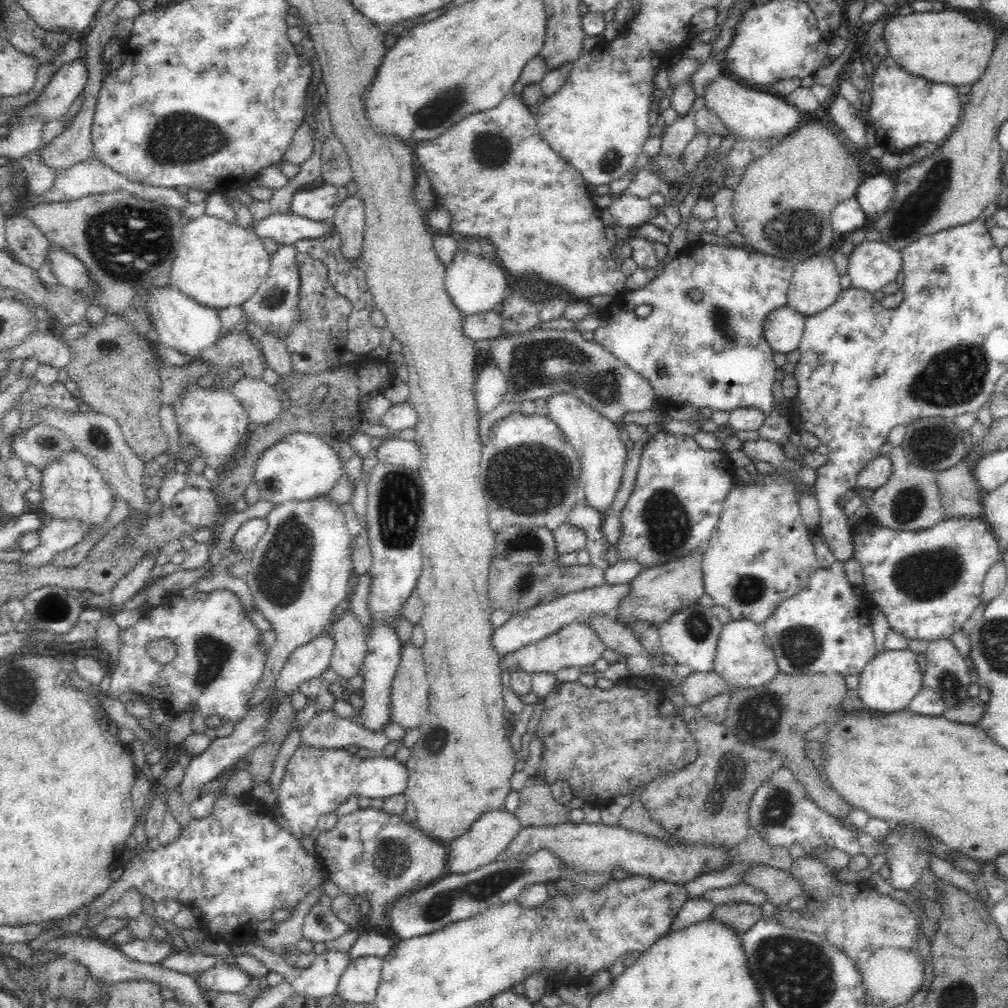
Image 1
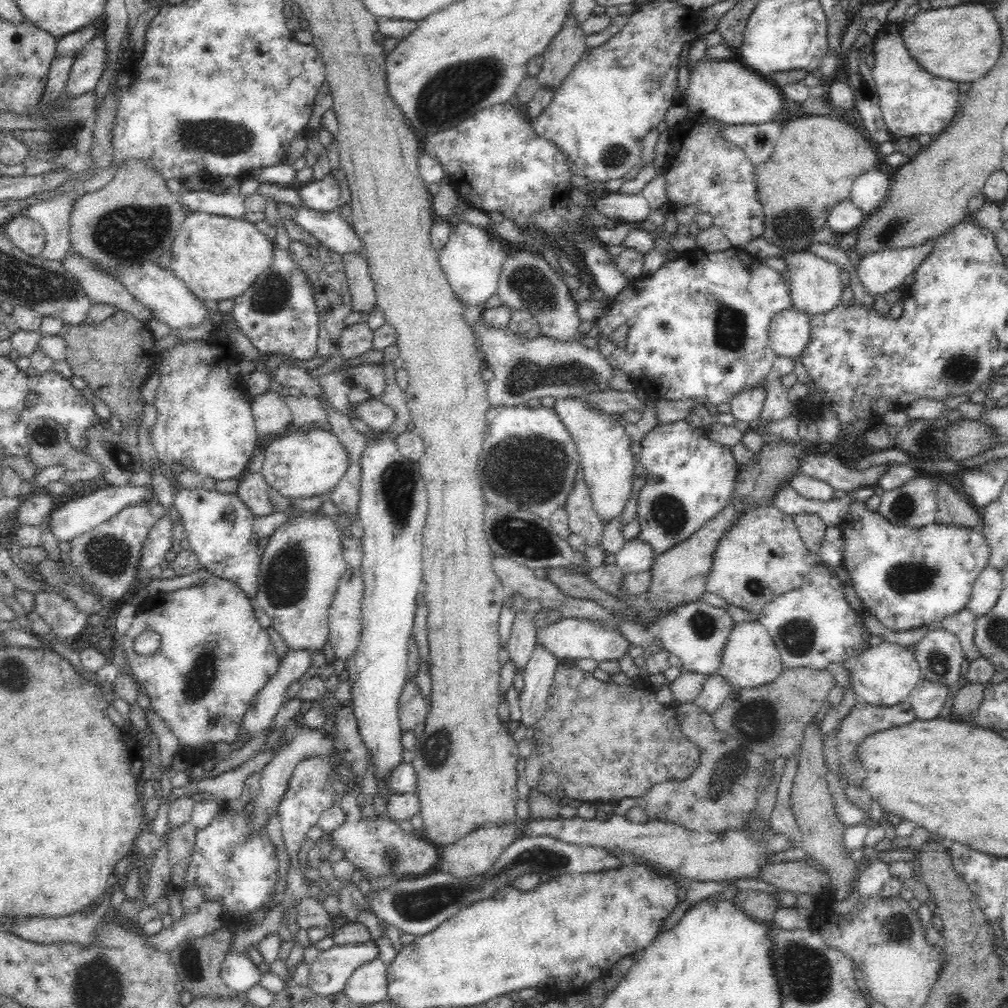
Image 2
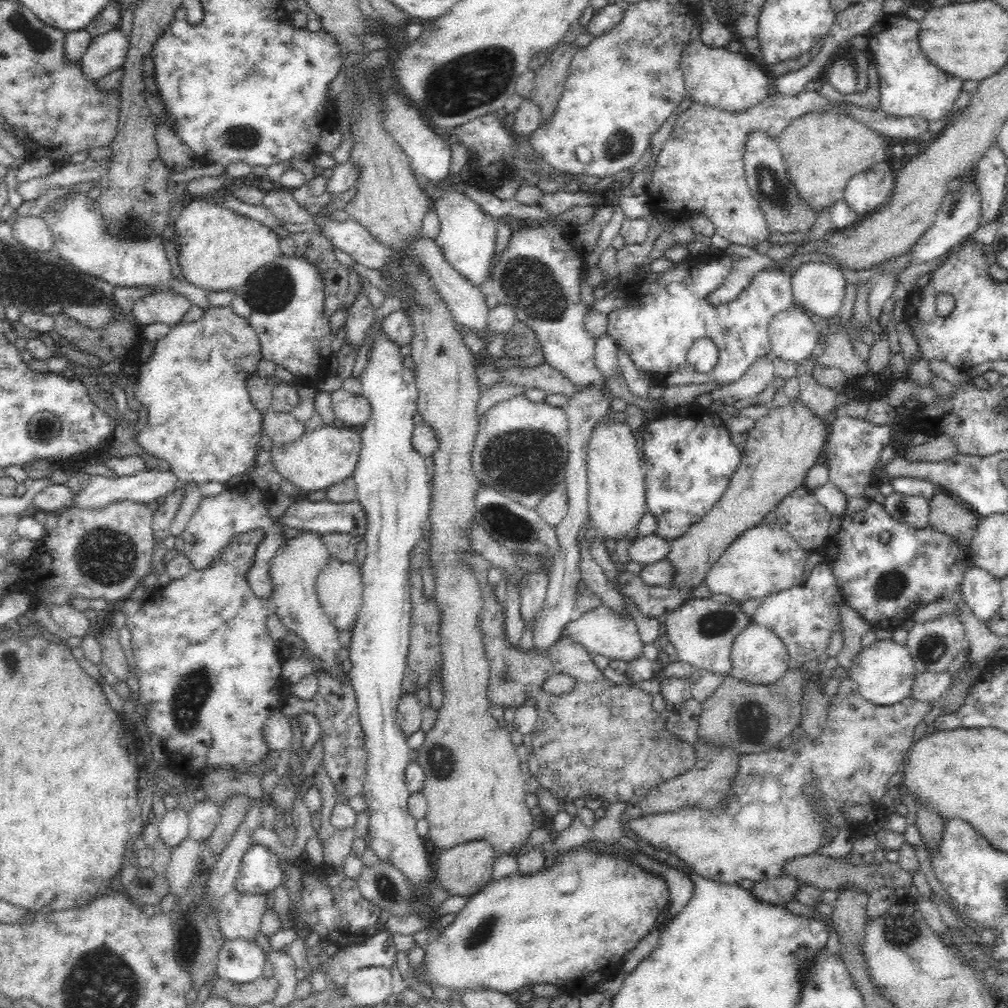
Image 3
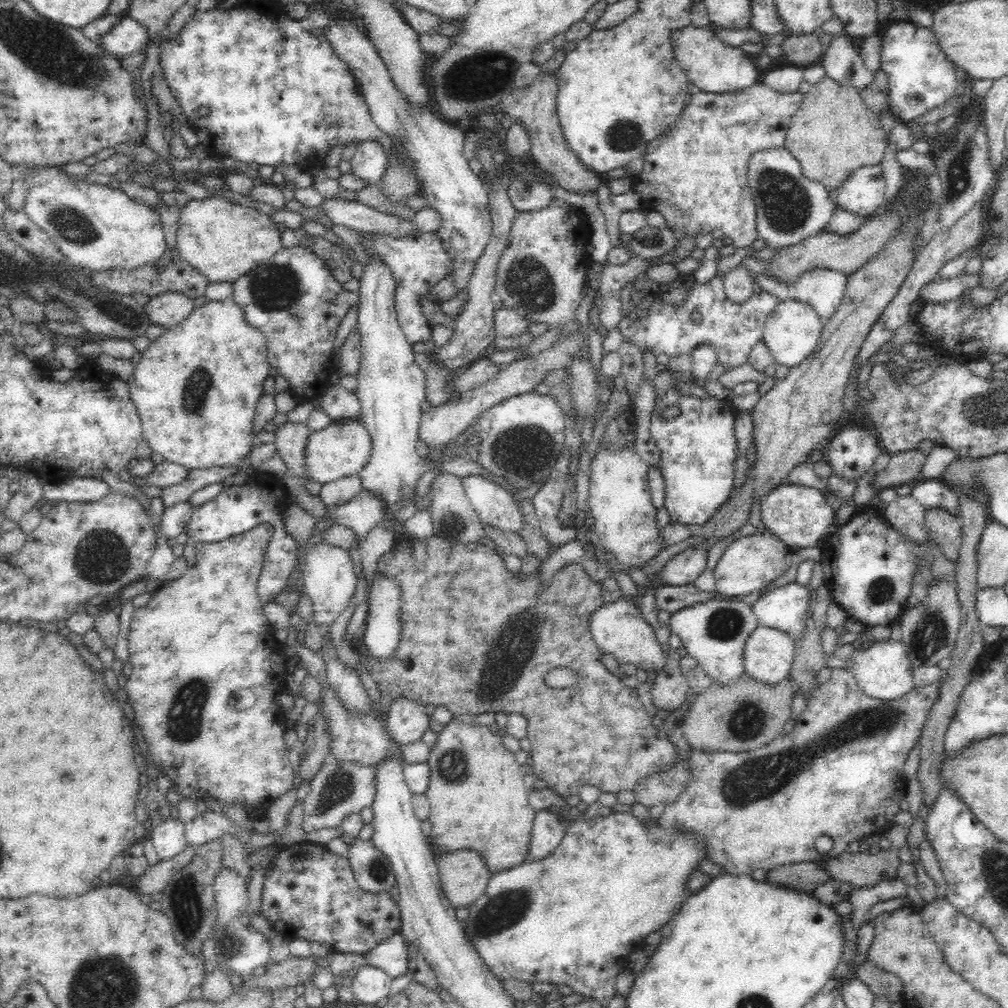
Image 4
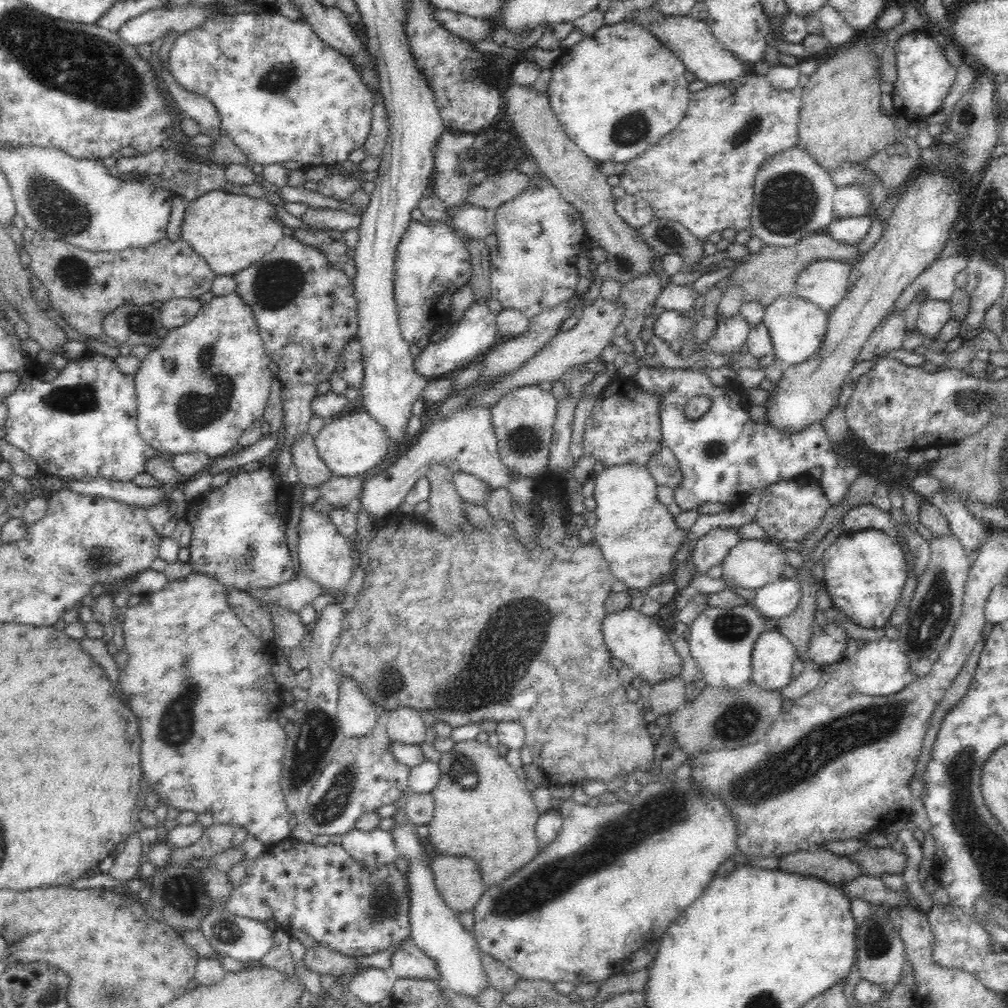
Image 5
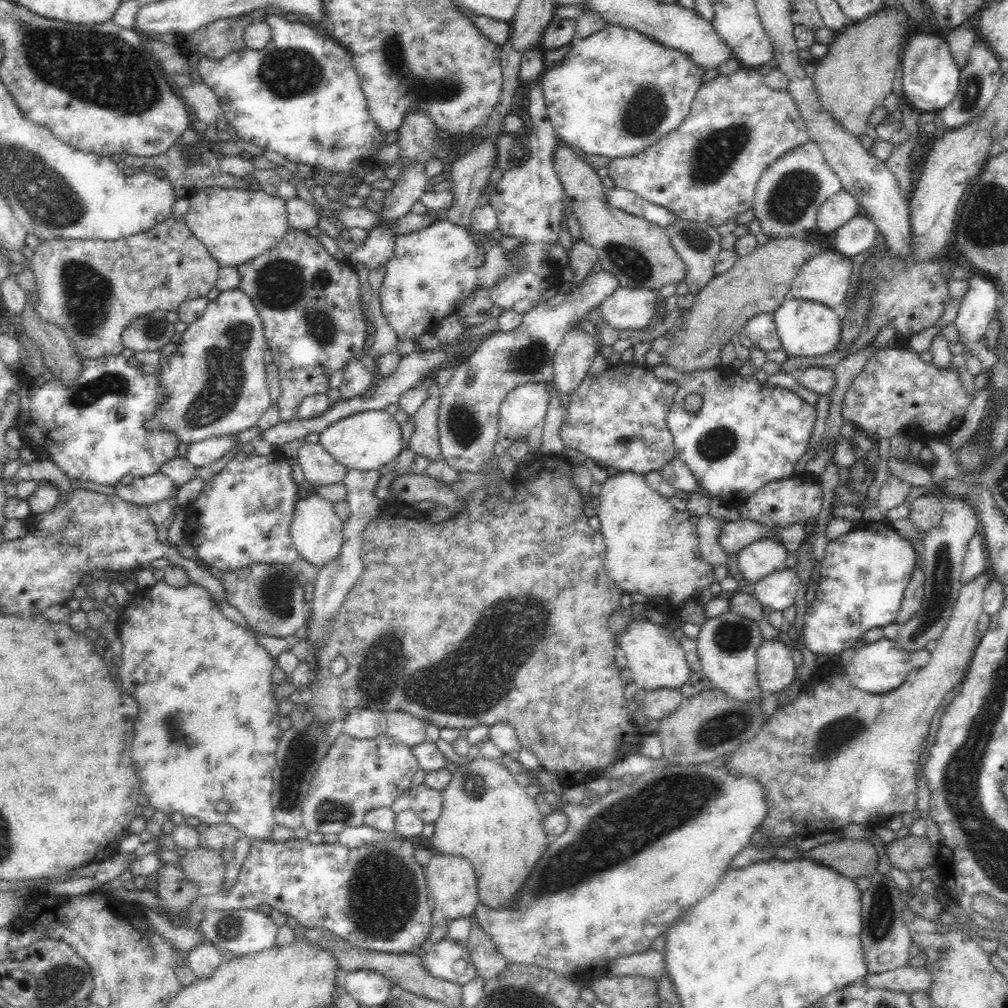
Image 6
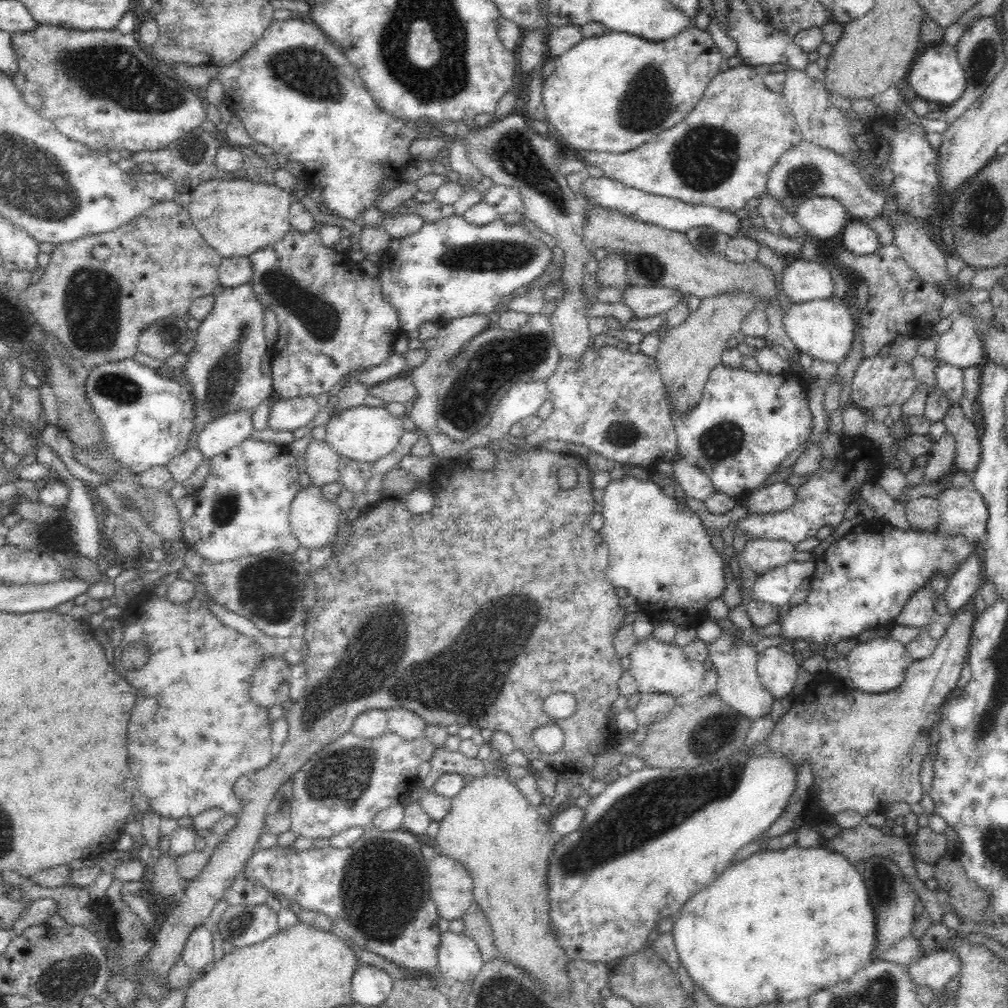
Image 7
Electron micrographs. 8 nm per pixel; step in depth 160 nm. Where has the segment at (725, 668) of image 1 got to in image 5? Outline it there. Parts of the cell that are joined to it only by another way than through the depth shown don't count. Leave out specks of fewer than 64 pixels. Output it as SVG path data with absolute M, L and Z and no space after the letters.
M779 630L762 631L751 653L751 680L758 686L766 690L778 690L790 682L795 659L794 645Z

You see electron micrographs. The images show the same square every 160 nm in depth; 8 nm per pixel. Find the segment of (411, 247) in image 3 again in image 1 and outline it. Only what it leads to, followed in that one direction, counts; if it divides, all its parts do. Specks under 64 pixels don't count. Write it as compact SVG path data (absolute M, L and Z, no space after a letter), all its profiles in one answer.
M536 329L508 338L496 338L492 341L491 350L495 364L507 376L508 386L504 397L506 402L534 401L536 398L546 399L560 392L572 393L619 427L624 426L626 413L650 410L654 404L659 403L655 390L646 378L618 360L601 344L592 339L584 339L578 330Z

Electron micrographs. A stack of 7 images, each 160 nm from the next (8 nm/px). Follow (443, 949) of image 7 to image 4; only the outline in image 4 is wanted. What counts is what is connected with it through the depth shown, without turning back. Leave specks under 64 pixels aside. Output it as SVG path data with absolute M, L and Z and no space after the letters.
M397 933L362 954L363 963L384 970L392 978L398 977L408 970L406 949L404 936Z

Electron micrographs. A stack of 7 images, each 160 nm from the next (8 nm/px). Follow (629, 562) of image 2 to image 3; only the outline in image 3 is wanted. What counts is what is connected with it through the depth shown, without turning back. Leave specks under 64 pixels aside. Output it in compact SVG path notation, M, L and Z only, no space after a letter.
M656 533L638 537L631 541L628 549L630 561L639 565L648 565L666 557L670 551L671 541L668 541Z

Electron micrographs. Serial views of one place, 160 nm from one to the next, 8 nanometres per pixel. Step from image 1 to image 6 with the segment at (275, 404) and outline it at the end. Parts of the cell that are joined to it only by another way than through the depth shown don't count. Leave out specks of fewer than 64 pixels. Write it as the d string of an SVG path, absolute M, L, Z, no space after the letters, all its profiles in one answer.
M306 442L298 450L297 463L304 472L308 488L343 483L348 470L319 444Z

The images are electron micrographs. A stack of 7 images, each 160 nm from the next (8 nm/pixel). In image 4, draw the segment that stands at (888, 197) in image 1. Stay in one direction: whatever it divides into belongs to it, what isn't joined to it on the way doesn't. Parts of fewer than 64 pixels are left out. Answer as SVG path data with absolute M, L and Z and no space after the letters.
M880 164L857 168L837 188L837 205L868 218L881 211L886 200L886 179Z

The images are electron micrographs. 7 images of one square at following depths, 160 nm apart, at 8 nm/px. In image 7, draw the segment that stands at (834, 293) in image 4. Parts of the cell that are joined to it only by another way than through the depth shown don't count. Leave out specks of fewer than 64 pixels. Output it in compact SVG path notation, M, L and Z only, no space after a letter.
M795 258L786 264L782 286L792 303L802 303L832 298L835 282L826 262Z

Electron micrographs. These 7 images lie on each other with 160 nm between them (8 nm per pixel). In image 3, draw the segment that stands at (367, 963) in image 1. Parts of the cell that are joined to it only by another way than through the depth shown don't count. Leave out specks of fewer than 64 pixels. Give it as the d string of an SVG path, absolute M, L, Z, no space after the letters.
M370 966L356 970L344 988L358 1007L371 1007L392 996L392 976L384 966Z

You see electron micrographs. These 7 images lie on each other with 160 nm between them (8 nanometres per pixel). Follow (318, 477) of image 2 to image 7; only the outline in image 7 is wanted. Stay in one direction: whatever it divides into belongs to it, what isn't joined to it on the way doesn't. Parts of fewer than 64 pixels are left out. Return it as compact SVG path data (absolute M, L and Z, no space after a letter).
M366 404L340 411L325 428L325 442L339 457L368 463L392 454L405 434L402 418L393 416L386 407L371 407Z

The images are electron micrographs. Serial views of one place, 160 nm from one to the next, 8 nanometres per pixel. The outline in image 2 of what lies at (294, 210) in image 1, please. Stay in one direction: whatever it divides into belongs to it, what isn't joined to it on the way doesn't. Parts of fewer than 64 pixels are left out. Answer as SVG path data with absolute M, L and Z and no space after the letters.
M327 174L322 180L310 180L296 191L300 195L300 207L330 212L339 204L340 187L332 175Z

